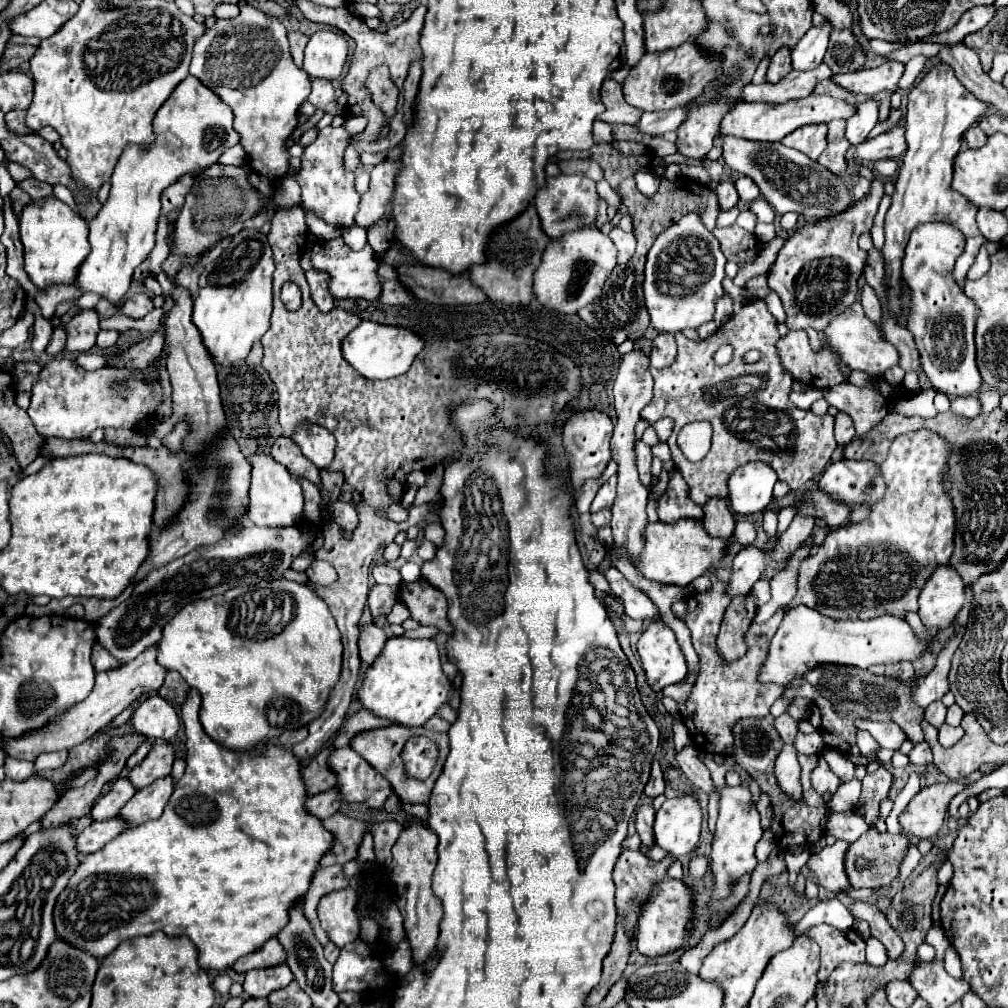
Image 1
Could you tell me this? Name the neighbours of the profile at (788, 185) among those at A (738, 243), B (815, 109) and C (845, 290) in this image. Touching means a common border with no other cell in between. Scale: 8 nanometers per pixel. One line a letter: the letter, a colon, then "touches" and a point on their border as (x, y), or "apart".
A: apart
B: touches (749, 139)
C: touches (836, 213)

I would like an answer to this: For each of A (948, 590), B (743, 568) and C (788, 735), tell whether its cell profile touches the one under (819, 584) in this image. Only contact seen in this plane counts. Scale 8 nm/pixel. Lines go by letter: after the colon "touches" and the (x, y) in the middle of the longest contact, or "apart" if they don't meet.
A: touches (926, 582)
B: apart
C: apart

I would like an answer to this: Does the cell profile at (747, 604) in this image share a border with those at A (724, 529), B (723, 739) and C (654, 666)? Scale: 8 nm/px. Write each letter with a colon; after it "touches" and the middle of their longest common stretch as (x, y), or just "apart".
A: apart
B: touches (718, 634)
C: apart

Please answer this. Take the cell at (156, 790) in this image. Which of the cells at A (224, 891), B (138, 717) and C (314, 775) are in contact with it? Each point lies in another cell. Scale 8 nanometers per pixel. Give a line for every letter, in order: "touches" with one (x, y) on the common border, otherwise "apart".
A: touches (162, 811)
B: apart
C: apart

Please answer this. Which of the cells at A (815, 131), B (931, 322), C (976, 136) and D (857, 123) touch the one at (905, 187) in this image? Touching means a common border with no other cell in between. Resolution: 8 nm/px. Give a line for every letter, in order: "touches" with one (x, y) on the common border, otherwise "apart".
A: apart
B: touches (957, 258)
C: touches (967, 130)
D: apart

